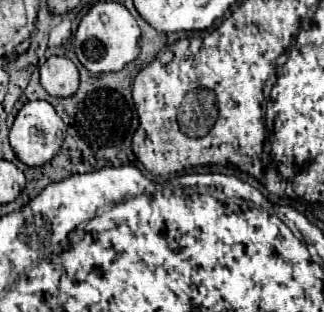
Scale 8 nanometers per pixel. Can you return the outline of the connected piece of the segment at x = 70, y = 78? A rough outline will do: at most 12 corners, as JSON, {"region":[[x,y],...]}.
{"region":[[65,56],[41,66],[41,86],[55,98],[73,96],[79,70]]}

